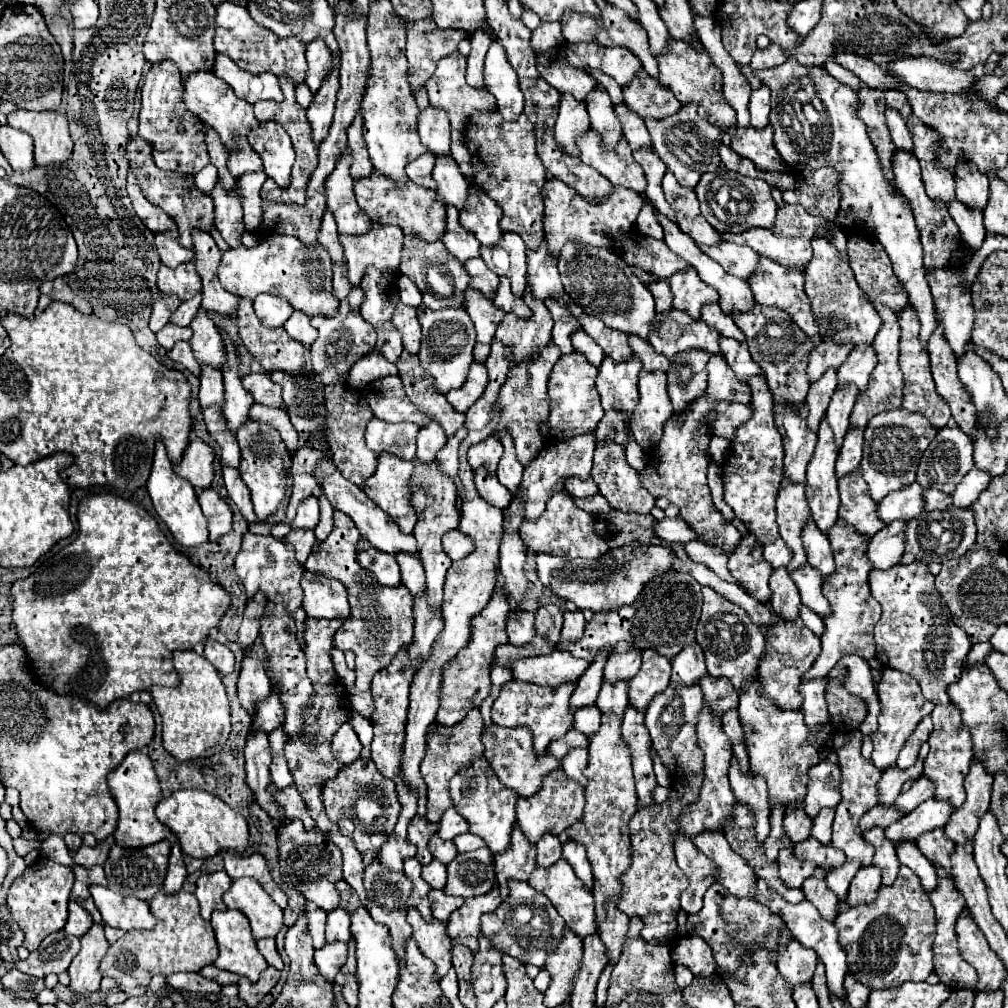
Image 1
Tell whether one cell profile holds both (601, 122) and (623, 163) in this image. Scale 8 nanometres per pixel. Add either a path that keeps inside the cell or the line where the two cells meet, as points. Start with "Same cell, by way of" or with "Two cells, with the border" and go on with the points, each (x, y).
Two cells, with the border (591, 129), (598, 133), (600, 144), (608, 152), (617, 150), (618, 144), (623, 137)

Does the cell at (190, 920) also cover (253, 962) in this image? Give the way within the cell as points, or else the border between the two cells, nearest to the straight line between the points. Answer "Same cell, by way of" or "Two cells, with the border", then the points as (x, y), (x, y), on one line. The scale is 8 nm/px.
Two cells, with the border (211, 921), (219, 950), (219, 956), (213, 965)

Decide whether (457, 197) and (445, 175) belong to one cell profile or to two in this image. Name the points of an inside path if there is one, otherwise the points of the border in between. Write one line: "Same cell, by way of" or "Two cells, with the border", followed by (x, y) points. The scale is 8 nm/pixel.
Same cell, by way of (451, 185)

